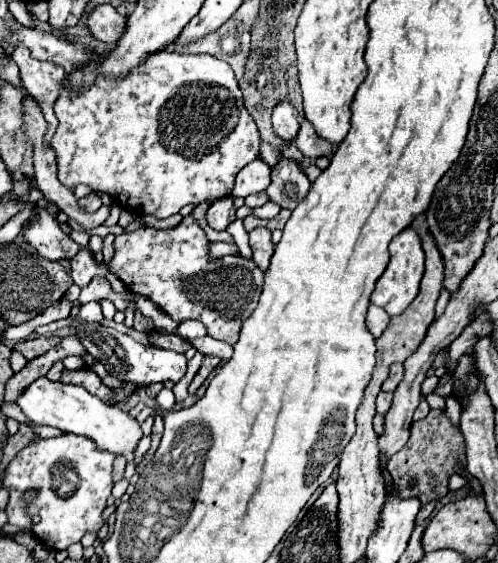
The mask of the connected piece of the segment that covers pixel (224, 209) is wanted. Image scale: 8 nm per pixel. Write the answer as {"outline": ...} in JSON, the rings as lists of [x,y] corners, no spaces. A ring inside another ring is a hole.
{"outline":[[[225,196],[221,200],[215,200],[211,208],[207,210],[207,220],[213,230],[227,230],[227,226],[235,220],[235,206],[233,198]]]}

